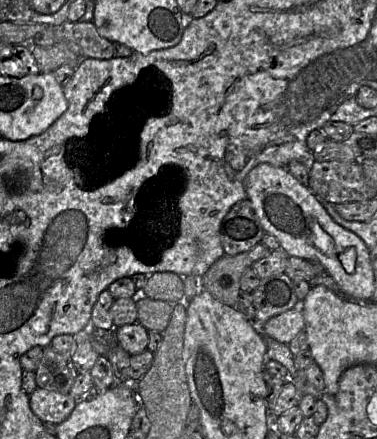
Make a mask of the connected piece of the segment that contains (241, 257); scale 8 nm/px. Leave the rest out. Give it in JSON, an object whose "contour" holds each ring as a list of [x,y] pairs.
{"contour":[[[258,243],[247,252],[219,258],[200,280],[203,290],[208,291],[220,302],[235,306],[240,290],[240,279],[247,268],[266,257],[271,251]]]}

